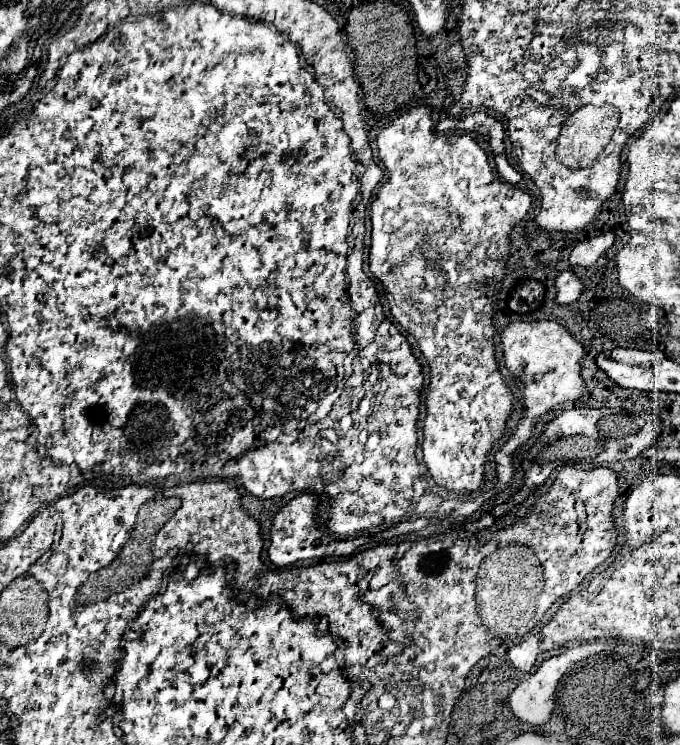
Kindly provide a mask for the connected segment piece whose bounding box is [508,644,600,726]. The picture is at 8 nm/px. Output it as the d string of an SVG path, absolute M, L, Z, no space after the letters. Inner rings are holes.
M582 644L582 646L576 646L576 648L570 648L566 650L564 654L560 656L554 656L554 658L548 658L542 662L542 666L530 674L508 698L508 704L510 704L510 710L522 720L522 722L528 722L532 726L542 726L550 720L552 716L552 710L554 710L554 704L556 704L556 692L558 692L558 686L560 686L560 678L564 678L568 674L568 670L572 670L572 662L580 662L580 658L588 658L588 654L600 654L600 644Z

